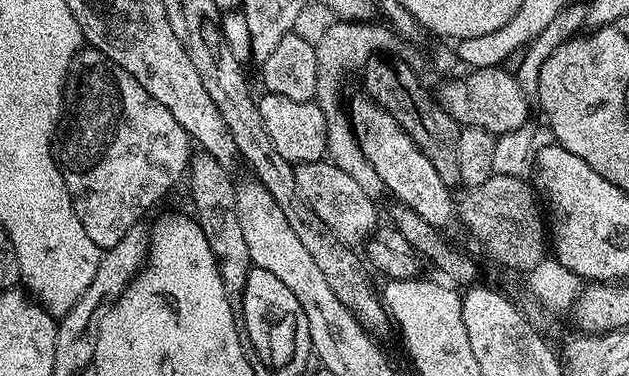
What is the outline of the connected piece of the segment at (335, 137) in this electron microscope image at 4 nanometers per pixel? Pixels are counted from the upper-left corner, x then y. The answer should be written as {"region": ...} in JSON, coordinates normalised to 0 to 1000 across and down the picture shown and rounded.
{"region":[[[544,53],[528,56],[528,69],[520,69],[514,80],[514,93],[504,101],[501,112],[501,136],[504,138],[504,170],[507,173],[507,247],[504,269],[509,287],[514,290],[514,306],[520,322],[520,410],[525,428],[533,434],[542,457],[555,457],[568,489],[582,516],[591,521],[607,519],[610,513],[609,484],[593,457],[593,436],[580,426],[580,404],[574,404],[571,375],[564,370],[564,354],[558,338],[556,311],[539,285],[539,271],[533,258],[539,250],[539,226],[544,223],[544,197],[556,176],[582,178],[588,154],[598,152],[614,122],[622,122],[631,112],[630,93],[623,88],[614,66],[585,64],[582,59],[547,59]]]}

